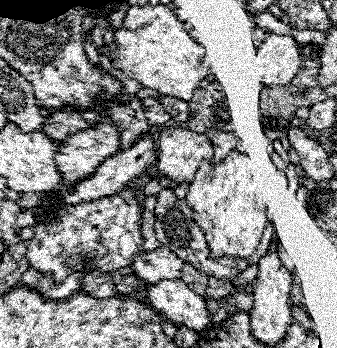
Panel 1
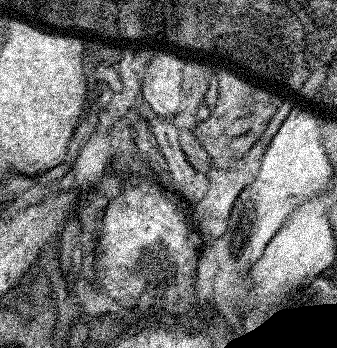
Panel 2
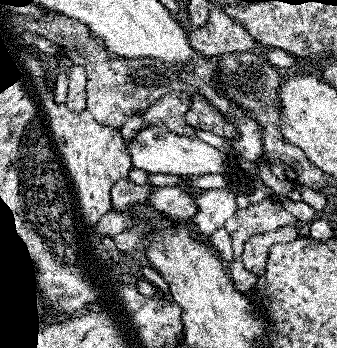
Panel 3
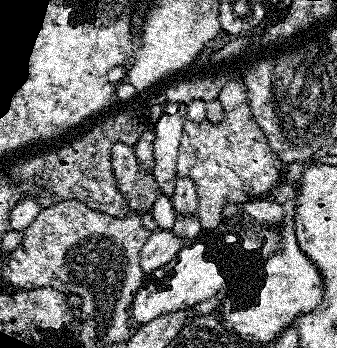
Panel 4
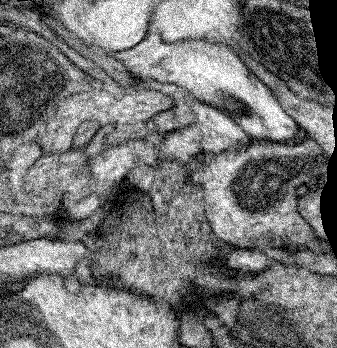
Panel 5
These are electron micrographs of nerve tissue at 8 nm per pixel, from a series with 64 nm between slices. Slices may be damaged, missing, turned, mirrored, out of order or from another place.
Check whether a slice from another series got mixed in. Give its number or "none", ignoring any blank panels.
1

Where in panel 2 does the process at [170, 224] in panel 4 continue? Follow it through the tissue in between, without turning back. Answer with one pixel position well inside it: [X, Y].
[164, 132]

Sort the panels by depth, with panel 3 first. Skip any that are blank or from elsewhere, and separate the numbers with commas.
3, 2, 5, 4

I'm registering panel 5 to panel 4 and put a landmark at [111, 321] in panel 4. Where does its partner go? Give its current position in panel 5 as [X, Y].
[309, 155]

